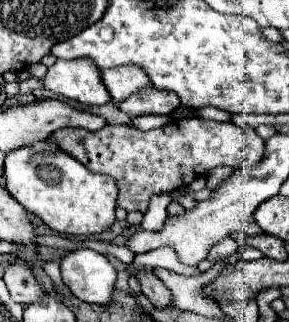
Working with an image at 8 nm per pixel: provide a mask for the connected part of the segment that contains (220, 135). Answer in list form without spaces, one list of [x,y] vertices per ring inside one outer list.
[[[198,116],[174,120],[150,132],[142,132],[134,126],[110,124],[98,132],[88,132],[84,128],[62,128],[54,132],[54,140],[88,170],[116,180],[116,204],[120,208],[142,214],[148,212],[148,204],[154,194],[170,194],[178,188],[186,188],[194,176],[218,166],[254,166],[264,156],[264,140],[252,128],[242,128],[234,122],[204,120]]]

